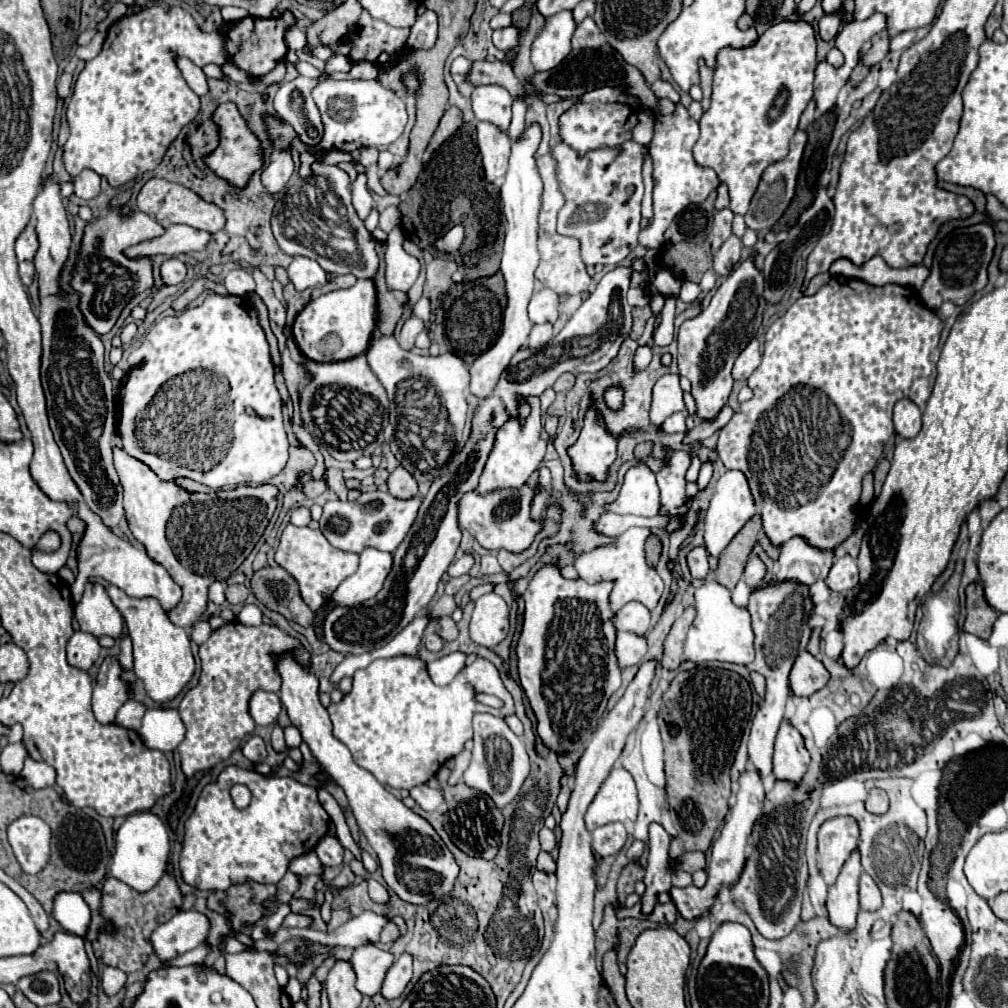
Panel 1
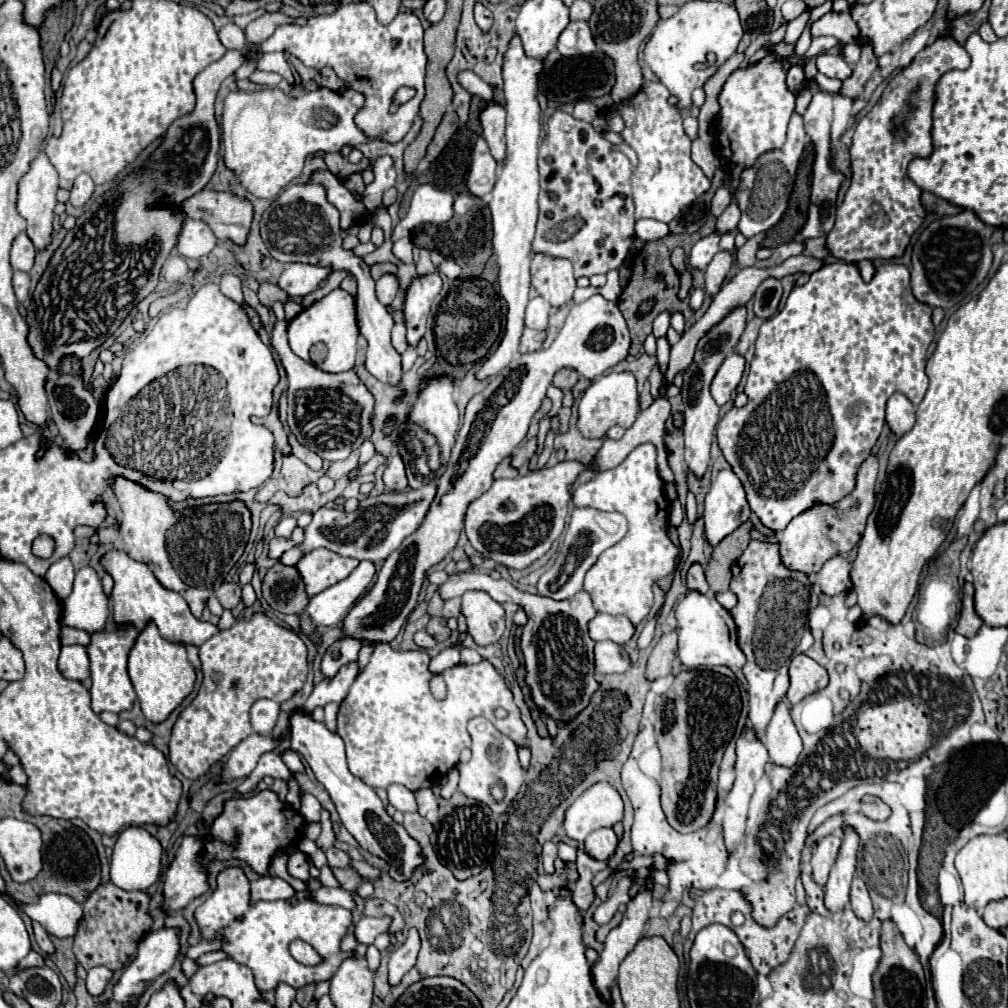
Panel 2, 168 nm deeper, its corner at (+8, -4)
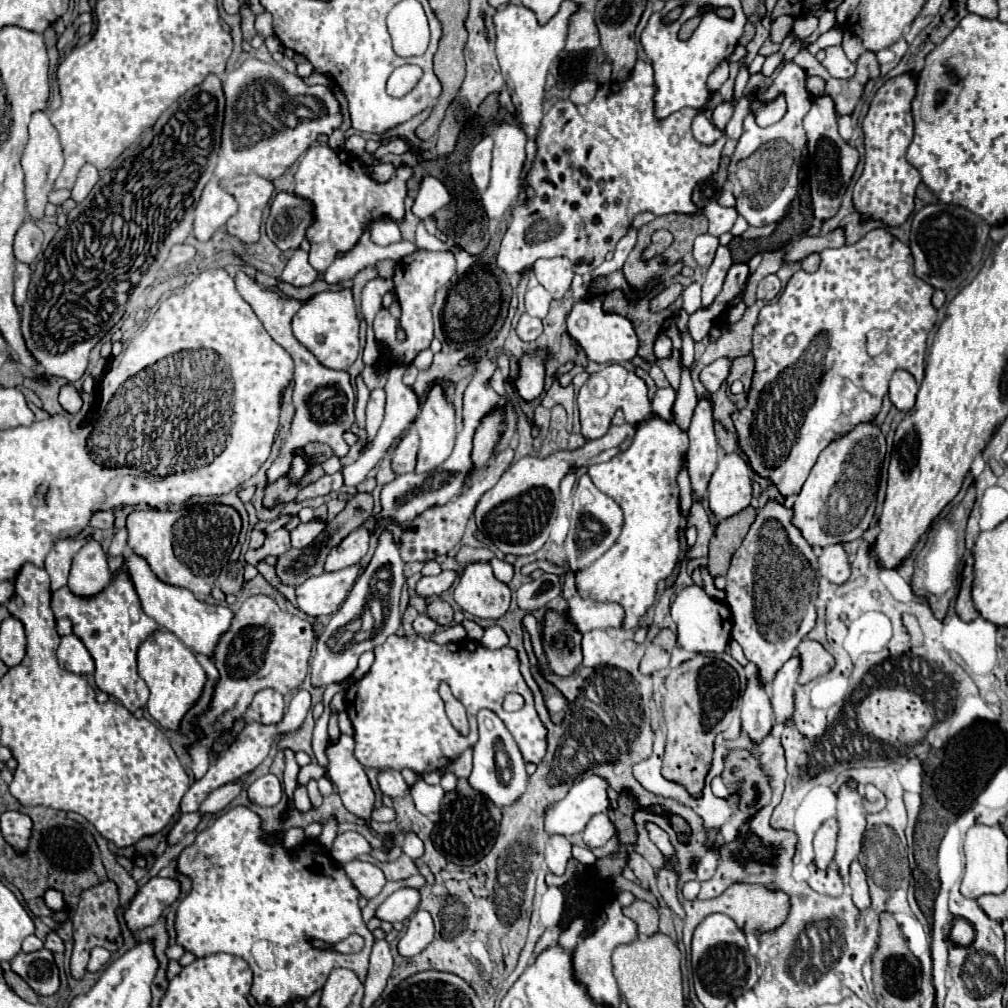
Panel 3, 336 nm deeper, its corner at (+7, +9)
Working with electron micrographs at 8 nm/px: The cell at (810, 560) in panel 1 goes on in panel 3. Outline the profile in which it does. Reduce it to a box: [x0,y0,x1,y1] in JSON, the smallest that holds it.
[793,424,885,546]

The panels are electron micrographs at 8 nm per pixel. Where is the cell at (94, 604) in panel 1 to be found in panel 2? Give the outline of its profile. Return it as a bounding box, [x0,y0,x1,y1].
[62,567,108,633]

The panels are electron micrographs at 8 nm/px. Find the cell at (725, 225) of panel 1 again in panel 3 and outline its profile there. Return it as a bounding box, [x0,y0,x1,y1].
[693,234,719,268]

